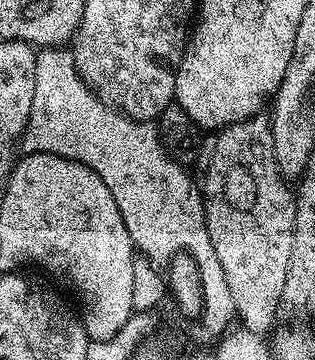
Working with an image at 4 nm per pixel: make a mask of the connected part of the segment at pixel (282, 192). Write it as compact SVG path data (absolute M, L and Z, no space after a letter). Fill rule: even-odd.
M268 117L236 122L214 138L217 139L205 170L205 186L203 182L207 232L223 267L227 288L231 288L240 325L265 336L278 321L277 306L282 305L284 296L295 231L294 191L277 171Z

